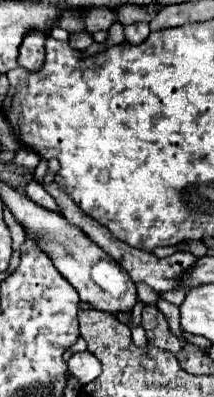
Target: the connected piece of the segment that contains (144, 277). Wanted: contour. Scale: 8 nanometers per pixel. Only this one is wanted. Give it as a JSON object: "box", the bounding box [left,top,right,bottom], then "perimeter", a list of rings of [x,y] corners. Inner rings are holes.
{"box":[39,180,195,292],"perimeter":[[[39,180],[39,184],[53,196],[53,200],[57,202],[57,206],[59,206],[59,210],[61,210],[61,214],[63,214],[63,218],[67,220],[67,222],[71,222],[71,224],[75,224],[75,226],[79,226],[97,246],[101,246],[117,264],[121,264],[121,268],[125,268],[127,270],[127,274],[133,278],[133,282],[145,282],[145,284],[149,284],[155,292],[165,292],[165,290],[173,290],[175,286],[177,286],[177,280],[181,278],[181,274],[185,274],[185,270],[187,268],[191,268],[193,264],[195,264],[195,256],[193,254],[189,254],[189,252],[175,252],[175,254],[171,254],[171,256],[167,256],[165,258],[158,258],[157,256],[153,256],[151,252],[145,252],[145,250],[137,250],[137,248],[133,248],[129,246],[129,244],[125,244],[125,242],[121,242],[121,240],[117,240],[117,238],[113,238],[111,234],[109,234],[109,230],[105,230],[105,226],[101,226],[99,222],[95,222],[91,216],[87,216],[59,186],[57,186],[57,182],[51,182],[51,184],[45,184],[43,180]]]}

